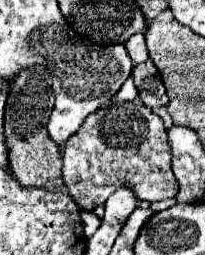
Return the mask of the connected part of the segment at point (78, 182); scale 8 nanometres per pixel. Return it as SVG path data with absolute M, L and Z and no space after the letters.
M140 101L106 105L88 115L82 127L66 141L62 155L64 185L72 201L84 211L104 205L120 187L132 189L136 199L146 203L176 197L178 193L178 181L170 167L172 155L164 123Z

